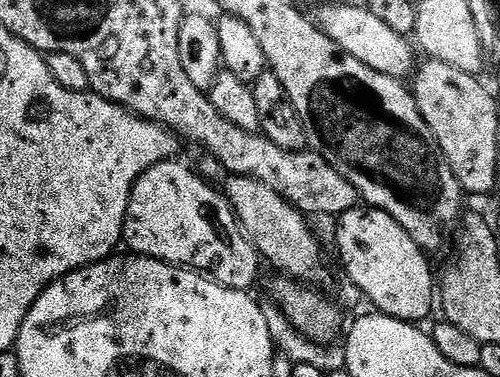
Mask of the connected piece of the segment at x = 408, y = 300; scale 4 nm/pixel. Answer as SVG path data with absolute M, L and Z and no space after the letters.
M357 204L349 212L340 214L337 219L339 227L335 230L335 242L339 245L339 258L343 261L346 281L357 284L364 299L372 302L374 309L380 314L388 314L402 322L422 323L422 318L431 314L431 305L437 302L437 278L431 275L431 266L427 263L428 255L419 245L389 216L389 212L381 212L366 204Z

